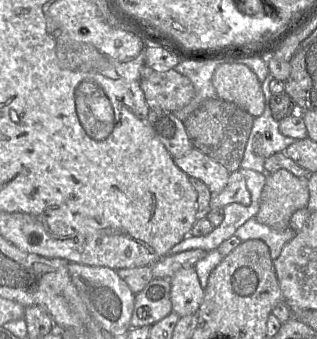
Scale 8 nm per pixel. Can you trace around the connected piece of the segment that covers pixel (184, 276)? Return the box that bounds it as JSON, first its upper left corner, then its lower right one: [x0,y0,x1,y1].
[170,267,204,317]

